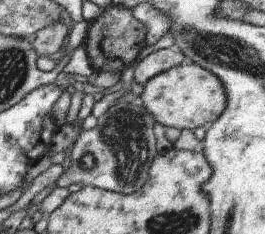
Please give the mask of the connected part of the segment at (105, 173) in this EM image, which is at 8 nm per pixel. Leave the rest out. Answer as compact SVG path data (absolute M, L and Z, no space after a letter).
M119 97L98 119L98 125L90 131L80 133L72 149L72 165L59 178L59 186L69 187L72 183L92 185L115 193L136 193L146 181L150 167L158 155L154 135L154 117L138 105L130 105Z

